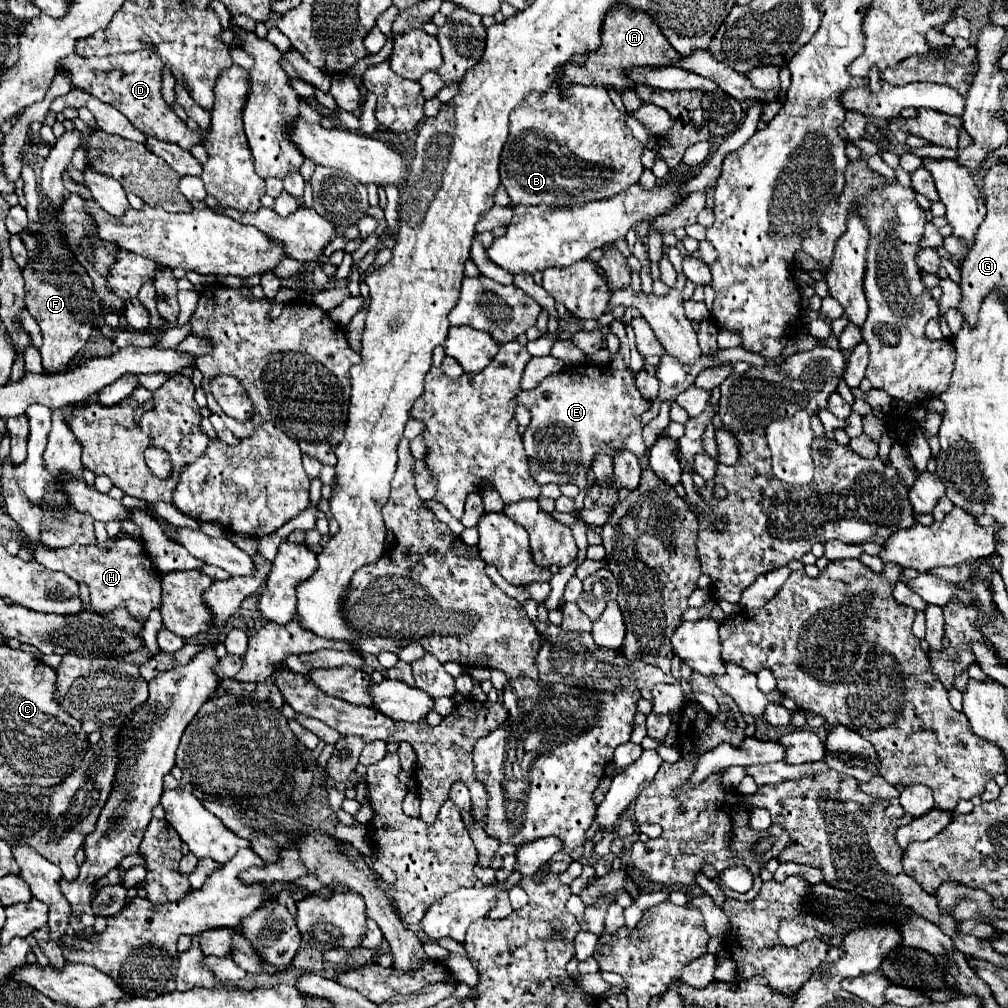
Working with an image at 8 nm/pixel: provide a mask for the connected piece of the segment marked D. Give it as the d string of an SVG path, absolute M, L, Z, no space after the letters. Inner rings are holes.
M137 51L137 53L121 53L111 57L81 57L73 53L71 57L65 57L61 61L61 69L65 69L71 75L75 87L93 93L93 97L97 97L99 101L105 101L115 109L119 109L141 133L177 143L187 151L201 141L199 131L189 129L177 117L177 113L165 103L161 95L163 61L155 57L155 53Z

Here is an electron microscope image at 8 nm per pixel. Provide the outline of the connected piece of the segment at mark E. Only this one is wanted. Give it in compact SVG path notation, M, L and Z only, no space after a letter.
M617 361L611 375L595 365L563 369L543 379L535 389L517 395L517 403L531 413L531 423L523 433L523 445L529 457L531 477L537 485L575 483L585 487L585 469L593 463L595 453L607 453L609 457L621 449L629 449L637 457L647 453L641 439L639 417L651 403L637 391L629 367L621 369L621 365L623 363Z

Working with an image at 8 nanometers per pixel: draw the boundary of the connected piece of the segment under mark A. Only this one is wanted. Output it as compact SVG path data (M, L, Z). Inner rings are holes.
M613 9L607 15L607 21L603 23L603 39L601 49L595 53L589 53L587 61L583 65L567 63L563 67L561 85L567 91L571 83L593 83L603 87L615 87L615 91L623 93L625 89L635 89L637 83L629 77L633 69L641 67L669 67L679 63L683 57L671 47L671 43L665 41L665 35L661 29L651 21L647 13L631 11L631 9Z

